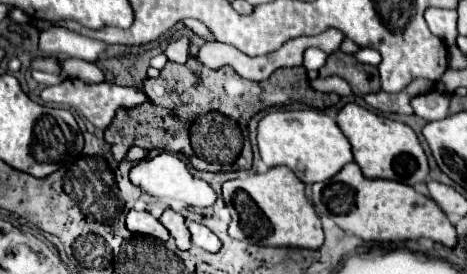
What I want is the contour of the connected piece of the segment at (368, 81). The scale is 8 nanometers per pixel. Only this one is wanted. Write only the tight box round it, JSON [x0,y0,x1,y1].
[318,51,380,95]

